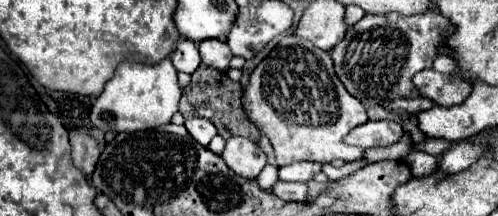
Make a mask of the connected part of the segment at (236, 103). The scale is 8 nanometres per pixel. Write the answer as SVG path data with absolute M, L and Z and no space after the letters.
M200 64L196 72L192 74L192 82L184 88L184 96L180 100L180 114L188 118L208 118L216 126L218 134L228 140L234 136L244 136L252 142L258 142L260 132L256 126L252 126L248 120L244 120L244 112L240 112L240 98L242 98L242 86L240 82L234 82L228 78L226 72L218 72L216 68L210 68L206 64Z

